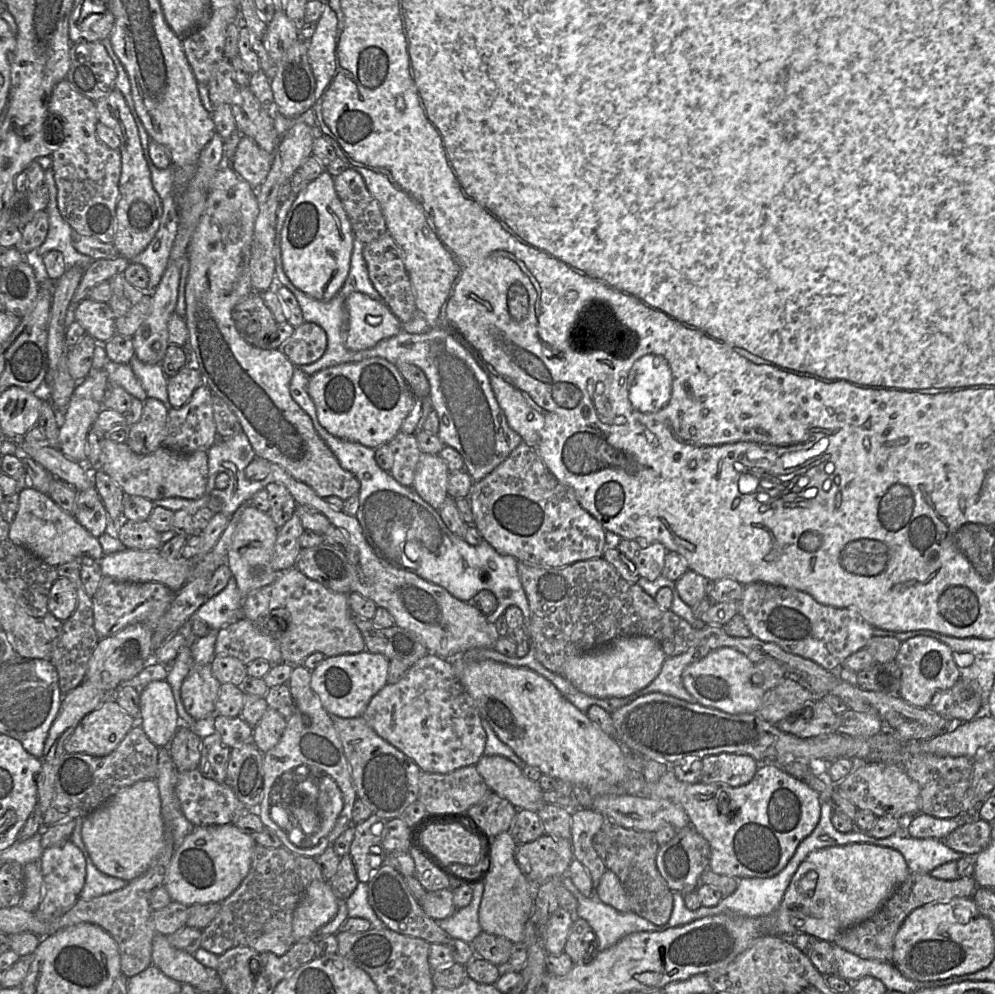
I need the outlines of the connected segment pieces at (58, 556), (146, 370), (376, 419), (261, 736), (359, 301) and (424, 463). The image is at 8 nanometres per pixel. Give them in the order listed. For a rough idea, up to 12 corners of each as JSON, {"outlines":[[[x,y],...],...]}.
{"outlines":[[[19,491],[14,544],[54,567],[104,556],[47,494]],[[135,355],[133,372],[148,397],[168,404],[167,376],[160,363]],[[380,357],[322,369],[308,393],[330,434],[373,449],[416,398]],[[268,707],[253,728],[262,753],[279,743],[287,720]],[[361,292],[346,299],[345,346],[370,349],[402,331],[383,301]],[[422,452],[412,487],[439,510],[450,473],[440,455]]]}

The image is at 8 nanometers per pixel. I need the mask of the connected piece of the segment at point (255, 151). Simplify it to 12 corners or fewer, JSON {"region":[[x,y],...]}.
{"region":[[242,135],[230,161],[253,188],[267,178],[273,154]]}

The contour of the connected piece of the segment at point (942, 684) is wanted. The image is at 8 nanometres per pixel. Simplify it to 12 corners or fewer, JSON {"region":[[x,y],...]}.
{"region":[[938,639],[904,640],[899,696],[920,708],[960,679]]}

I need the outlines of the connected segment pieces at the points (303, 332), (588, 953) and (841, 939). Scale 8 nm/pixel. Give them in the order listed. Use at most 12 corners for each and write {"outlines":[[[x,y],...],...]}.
{"outlines":[[[304,321],[281,350],[295,366],[311,364],[325,352],[327,336]],[[575,917],[564,952],[574,964],[600,952],[586,920]],[[911,872],[874,915],[833,944],[891,963],[895,935],[913,910],[972,898],[972,876],[946,881]]]}

